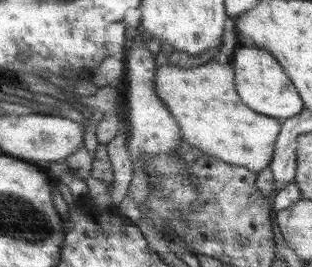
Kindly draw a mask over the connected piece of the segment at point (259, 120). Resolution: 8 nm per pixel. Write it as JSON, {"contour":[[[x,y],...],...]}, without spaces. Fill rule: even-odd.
{"contour":[[[213,61],[188,69],[167,63],[156,69],[153,82],[157,96],[179,122],[185,143],[225,163],[259,173],[272,161],[283,122],[244,105],[233,79],[234,68],[231,63],[221,65]]]}

